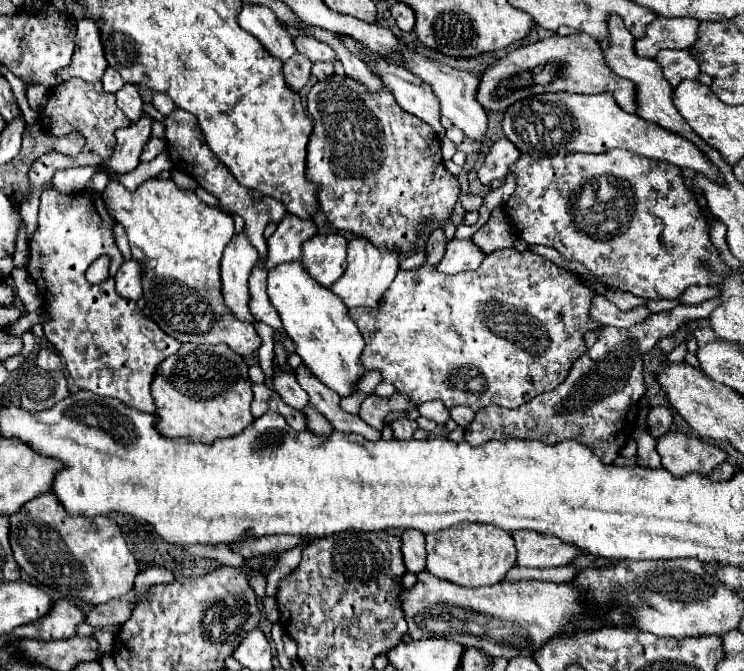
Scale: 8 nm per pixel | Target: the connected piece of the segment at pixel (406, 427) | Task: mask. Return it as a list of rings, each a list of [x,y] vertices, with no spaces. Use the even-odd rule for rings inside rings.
[[[400,417],[392,423],[392,429],[394,429],[394,439],[412,439],[414,431],[418,429],[418,423],[410,421],[408,417]]]

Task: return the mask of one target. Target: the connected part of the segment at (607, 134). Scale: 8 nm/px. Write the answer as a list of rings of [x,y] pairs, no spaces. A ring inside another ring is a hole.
[[[544,93],[530,99],[516,101],[504,111],[502,129],[506,137],[532,159],[568,155],[568,153],[606,153],[610,149],[628,149],[636,155],[668,161],[680,169],[694,169],[696,173],[706,175],[716,181],[720,171],[710,163],[710,159],[694,147],[692,141],[658,127],[638,115],[626,113],[616,107],[616,101],[610,93],[598,95],[574,95],[574,93]],[[574,127],[574,129],[570,129]],[[586,143],[586,145],[584,145]],[[594,145],[594,147],[592,147]]]

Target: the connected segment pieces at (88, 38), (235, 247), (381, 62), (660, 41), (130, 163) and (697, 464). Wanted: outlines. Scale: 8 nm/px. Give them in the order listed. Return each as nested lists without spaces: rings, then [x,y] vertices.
[[[82,19],[76,35],[76,51],[72,65],[66,71],[60,71],[60,77],[68,81],[70,77],[82,77],[88,83],[102,79],[108,63],[104,59],[104,47],[100,43],[100,27],[96,19]]]
[[[244,231],[230,239],[222,257],[224,301],[238,319],[248,323],[256,321],[248,307],[248,301],[250,301],[248,277],[256,259],[258,259],[258,251],[252,247],[252,243],[248,243],[248,237],[244,235]]]
[[[340,37],[340,41],[342,41],[344,47],[348,47],[348,51],[352,51],[358,59],[366,61],[370,67],[374,65],[376,75],[380,77],[380,81],[384,83],[384,87],[388,87],[388,89],[392,91],[392,97],[396,99],[396,103],[400,105],[400,109],[404,109],[404,111],[408,111],[410,115],[416,115],[418,119],[426,121],[430,127],[434,127],[434,131],[436,131],[438,137],[444,137],[444,127],[440,125],[440,103],[436,101],[432,89],[430,89],[424,81],[420,81],[420,79],[418,79],[416,75],[412,75],[408,69],[404,69],[404,67],[400,67],[400,65],[394,65],[394,63],[390,63],[390,61],[386,61],[386,59],[380,59],[380,57],[364,57],[362,51],[360,51],[360,45],[358,45],[352,37]]]
[[[654,19],[646,27],[646,37],[634,41],[634,51],[640,57],[654,57],[662,49],[688,49],[698,39],[696,19]]]
[[[144,115],[140,121],[132,123],[126,129],[116,131],[116,147],[114,153],[102,163],[104,173],[112,175],[124,175],[140,163],[140,153],[146,141],[150,139],[150,117]]]
[[[678,431],[662,435],[656,449],[662,457],[662,467],[674,477],[694,471],[700,475],[710,475],[710,471],[726,459],[726,453],[720,447]]]

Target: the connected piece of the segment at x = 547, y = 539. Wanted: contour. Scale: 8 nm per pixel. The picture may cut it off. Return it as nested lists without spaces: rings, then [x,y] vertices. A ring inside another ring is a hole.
[[[516,531],[514,541],[520,567],[564,567],[570,565],[576,557],[584,555],[584,551],[578,547],[560,543],[560,539],[554,539],[552,535],[540,535],[534,531]]]

